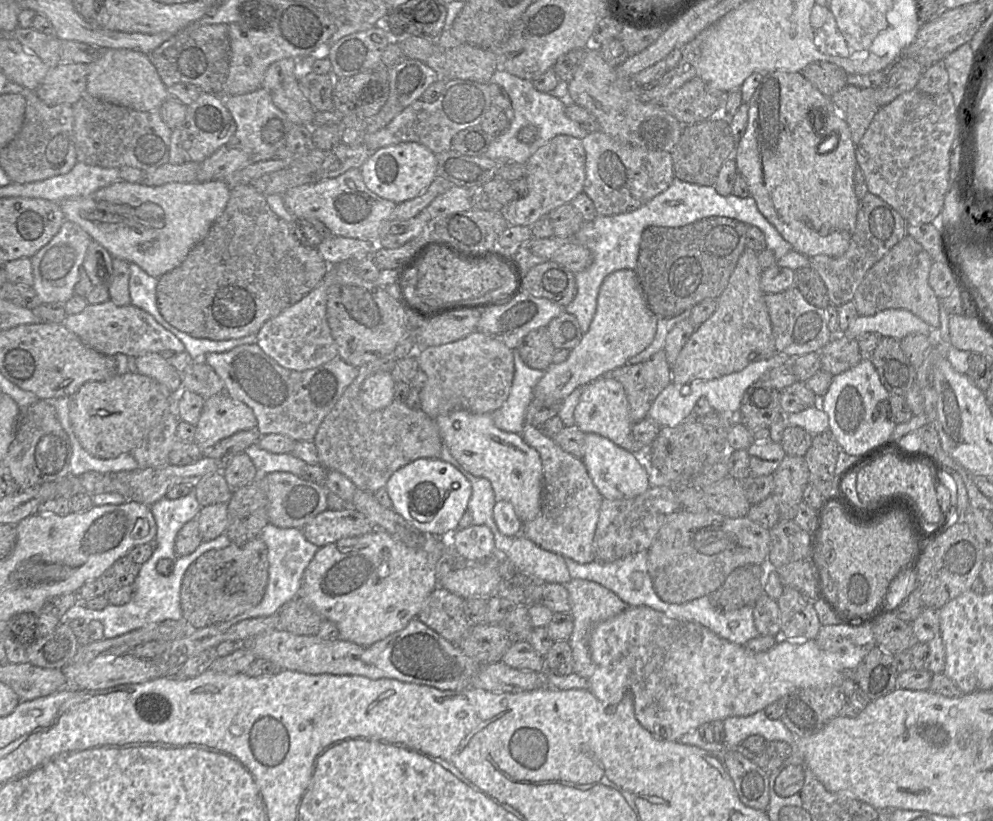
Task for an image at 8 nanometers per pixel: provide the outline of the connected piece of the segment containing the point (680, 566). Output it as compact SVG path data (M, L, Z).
M712 510L674 512L648 549L648 572L657 595L667 603L687 603L716 591L738 567L766 565L769 530L748 517L730 518Z

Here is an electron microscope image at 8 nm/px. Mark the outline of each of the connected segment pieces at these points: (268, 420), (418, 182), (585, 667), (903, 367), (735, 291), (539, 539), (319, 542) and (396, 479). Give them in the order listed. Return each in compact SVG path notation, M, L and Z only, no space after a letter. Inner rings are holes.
M256 343L237 346L227 352L209 353L203 362L223 380L230 397L253 410L262 436L281 434L298 442L314 439L321 422L358 373L358 368L339 357L305 371L285 369Z
M403 142L374 151L360 167L366 187L379 197L396 204L423 193L437 176L436 154L422 144Z
M571 579L563 585L569 593L570 614L574 621L574 629L568 639L573 653L574 673L582 678L589 679L595 671L589 648L589 637L592 630L599 623L615 617L629 606L612 591L593 581Z
M882 337L869 358L882 385L891 395L904 397L916 383L916 369L906 358L899 340Z
M746 248L729 279L723 293L717 299L715 312L697 326L672 365L672 382L685 385L695 380L711 380L739 372L748 365L766 360L777 354L771 320L765 303L765 293L760 288L763 269L758 262L758 253Z
M525 424L524 441L540 455L543 469L541 509L538 516L523 524L522 534L540 548L572 559L579 564L596 561L593 539L603 497L582 461L543 435L537 427Z
M351 506L336 511L326 509L315 516L302 529L305 538L319 548L343 538L361 536L375 527Z
M420 458L403 466L392 474L385 489L396 513L422 533L437 537L450 536L458 529L472 494L467 478L439 458Z

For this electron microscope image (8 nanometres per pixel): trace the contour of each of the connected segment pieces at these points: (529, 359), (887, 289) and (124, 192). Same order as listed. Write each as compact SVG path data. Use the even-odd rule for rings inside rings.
M546 327L529 332L519 343L517 350L525 365L541 371L546 371L553 364L556 352Z
M906 234L865 274L854 294L858 315L870 316L889 308L903 308L924 320L932 329L940 326L939 298L928 283L932 257L912 236Z
M120 180L112 185L101 188L86 197L65 199L59 204L66 220L78 224L85 232L90 235L92 241L95 241L104 247L113 258L121 259L128 263L134 263L143 269L148 275L154 278L160 278L164 274L179 267L186 259L189 252L205 238L212 223L223 213L229 198L230 187L223 180L193 183L169 183L162 186L147 186L144 184L129 183Z

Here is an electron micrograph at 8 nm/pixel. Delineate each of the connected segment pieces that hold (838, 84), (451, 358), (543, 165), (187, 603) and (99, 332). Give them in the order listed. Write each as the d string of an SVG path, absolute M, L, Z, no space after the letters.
M818 61L810 63L800 73L827 97L832 97L848 85L847 72L830 62Z
M475 331L448 344L422 347L417 350L416 358L419 368L427 375L425 386L419 390L420 409L434 420L438 416L459 410L476 414L491 414L503 405L510 394L514 376L513 350L480 331Z
M557 135L541 146L526 162L528 195L510 202L505 208L505 216L510 226L531 227L542 216L570 203L584 189L585 164L586 154L581 139L570 135Z
M260 537L206 552L184 574L180 591L183 620L191 629L211 627L256 607L265 594L268 570L268 549Z
M109 300L98 305L87 305L82 312L67 315L63 325L87 346L105 356L124 354L127 357L136 358L148 353L185 351L182 342L163 328L153 316L131 304L117 306Z

